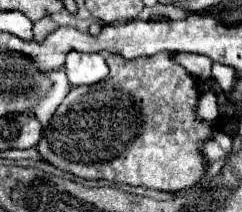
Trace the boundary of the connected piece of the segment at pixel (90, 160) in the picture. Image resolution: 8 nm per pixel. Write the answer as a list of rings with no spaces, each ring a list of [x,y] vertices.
[[[156,54],[148,58],[116,58],[108,56],[108,66],[114,70],[106,80],[92,86],[78,86],[68,92],[58,106],[52,122],[44,130],[44,136],[36,144],[38,154],[60,168],[84,180],[110,180],[116,184],[144,186],[166,192],[178,192],[194,186],[206,174],[206,158],[200,154],[200,144],[210,138],[216,126],[196,118],[198,90],[192,76],[172,60],[174,54]]]

